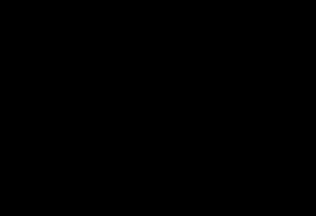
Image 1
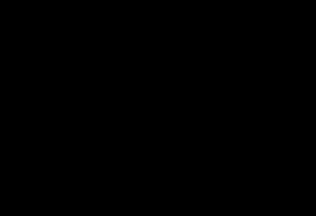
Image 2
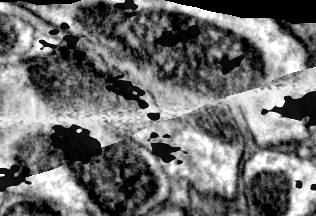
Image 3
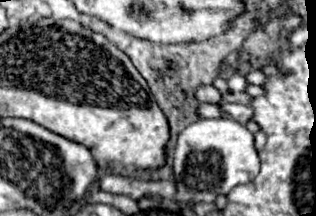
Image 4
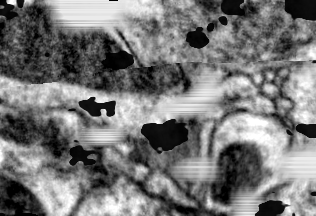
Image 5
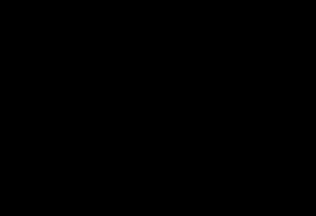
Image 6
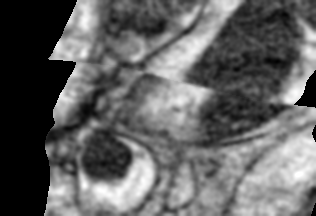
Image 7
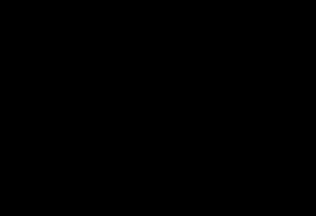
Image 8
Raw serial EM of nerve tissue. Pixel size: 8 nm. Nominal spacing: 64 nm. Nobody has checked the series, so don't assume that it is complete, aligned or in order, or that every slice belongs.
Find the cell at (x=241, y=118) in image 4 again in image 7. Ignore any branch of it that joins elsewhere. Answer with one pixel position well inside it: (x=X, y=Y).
(x=153, y=206)

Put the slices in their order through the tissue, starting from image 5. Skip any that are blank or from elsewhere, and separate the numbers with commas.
5, 7, 4, 3

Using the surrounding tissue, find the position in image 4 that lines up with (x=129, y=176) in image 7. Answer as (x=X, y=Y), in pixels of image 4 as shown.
(x=210, y=144)

